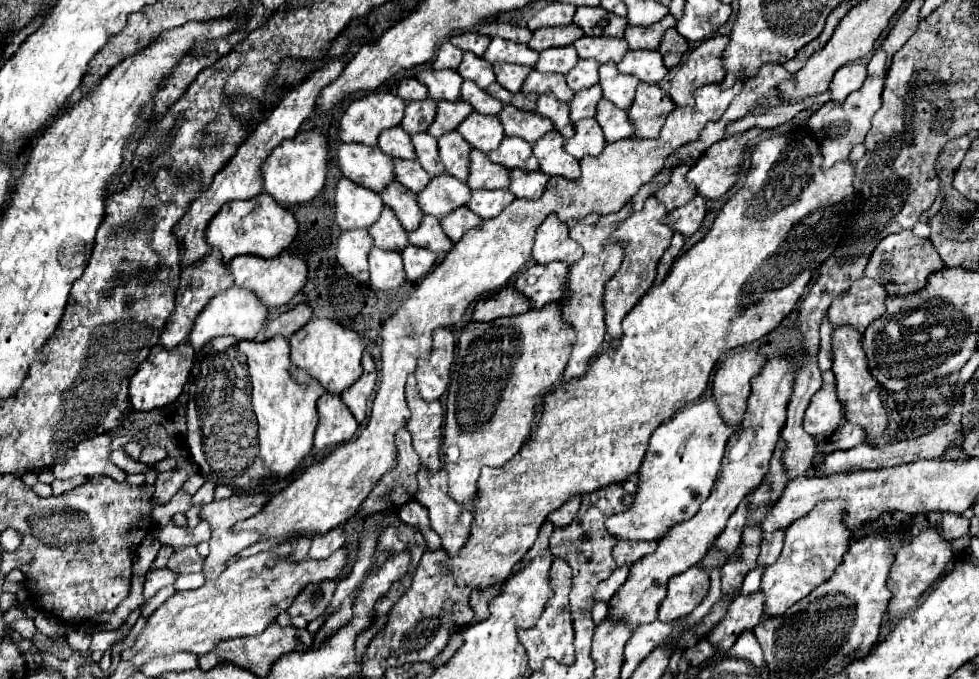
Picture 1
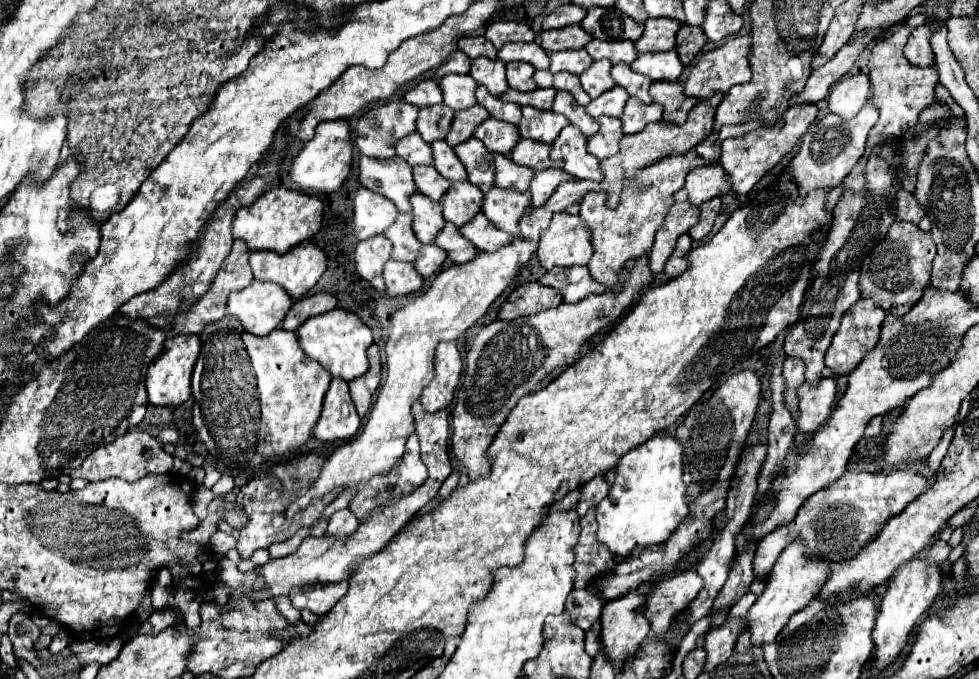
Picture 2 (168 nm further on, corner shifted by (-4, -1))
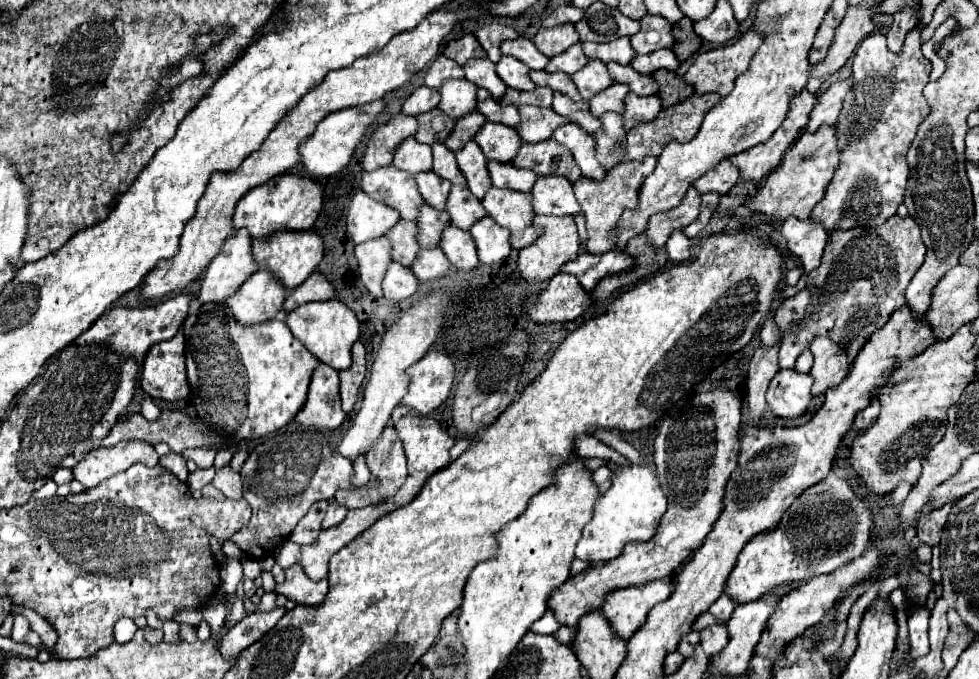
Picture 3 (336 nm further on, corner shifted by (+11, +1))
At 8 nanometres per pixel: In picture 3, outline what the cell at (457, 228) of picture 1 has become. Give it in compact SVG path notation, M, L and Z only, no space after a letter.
M488 217L480 219L470 229L470 235L476 241L480 263L492 265L492 263L504 261L510 255L510 251L512 251L508 229L500 227L498 223L492 223L492 219L488 219Z

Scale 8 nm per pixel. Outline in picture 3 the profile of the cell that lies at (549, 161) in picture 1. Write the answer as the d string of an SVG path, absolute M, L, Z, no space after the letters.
M568 123L568 125L562 125L560 129L556 129L556 133L552 137L572 151L574 161L580 167L584 177L590 177L596 181L604 179L606 169L596 161L596 141L590 133L584 133L580 125Z

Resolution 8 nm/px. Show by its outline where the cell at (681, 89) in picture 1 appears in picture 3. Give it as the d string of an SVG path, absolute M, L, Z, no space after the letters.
M748 31L736 43L730 43L730 45L724 45L724 47L716 47L716 49L706 51L706 53L698 53L694 63L692 63L692 67L684 75L684 79L694 87L696 95L718 93L718 95L726 97L732 91L732 87L734 87L734 79L748 69L750 59L758 51L762 41L764 41L764 35L760 35L756 31Z

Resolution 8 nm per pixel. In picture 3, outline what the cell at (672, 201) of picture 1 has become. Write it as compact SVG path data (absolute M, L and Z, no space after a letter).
M728 159L720 161L712 171L704 173L696 183L694 187L700 191L700 193L708 193L708 191L716 191L720 195L728 193L736 181L740 177L740 169L732 163L728 163Z

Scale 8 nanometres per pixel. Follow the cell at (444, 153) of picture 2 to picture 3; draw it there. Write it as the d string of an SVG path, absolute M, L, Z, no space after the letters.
M434 143L432 149L434 149L434 173L440 175L442 179L448 179L454 185L466 187L466 179L458 171L456 155L452 151L448 151L448 147L444 147L444 143Z

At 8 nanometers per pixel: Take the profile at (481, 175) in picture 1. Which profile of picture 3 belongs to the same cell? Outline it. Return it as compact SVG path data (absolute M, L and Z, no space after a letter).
M488 161L488 171L492 177L494 187L506 187L514 191L528 193L532 191L532 183L536 183L538 175L528 169L518 169L512 163L498 163L498 161Z

